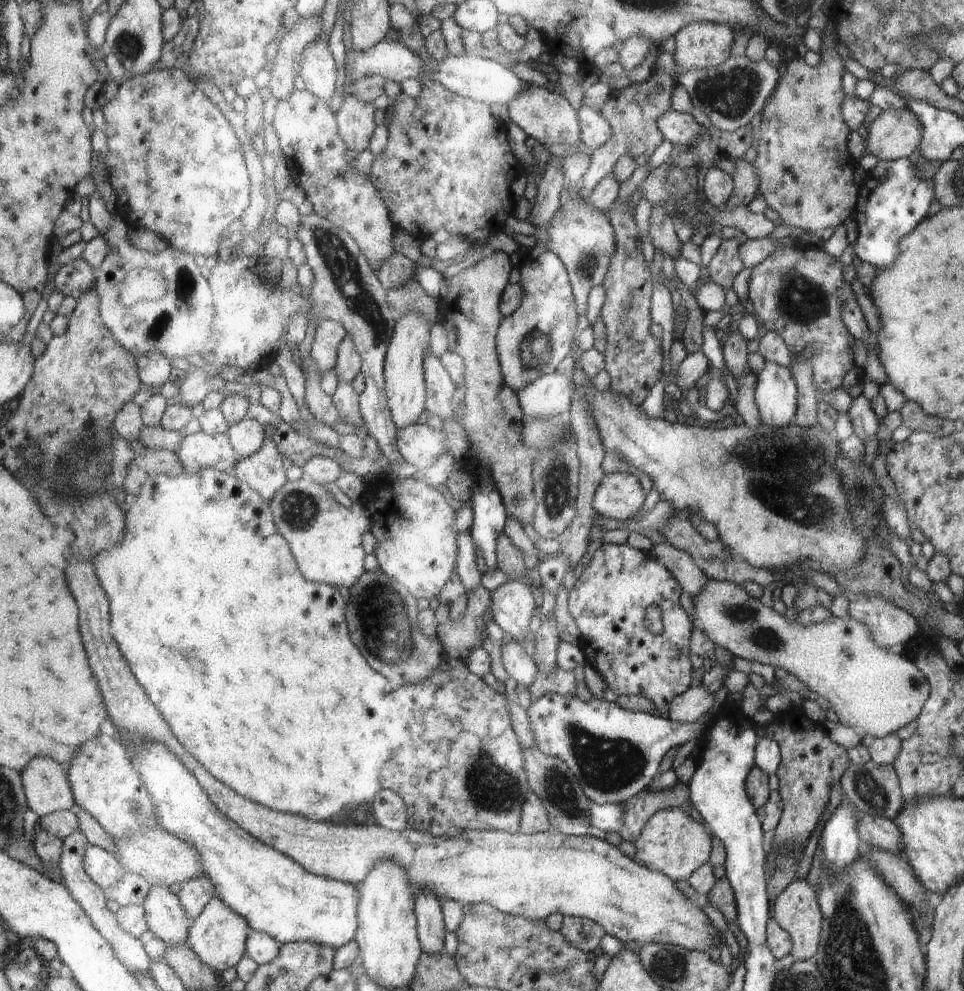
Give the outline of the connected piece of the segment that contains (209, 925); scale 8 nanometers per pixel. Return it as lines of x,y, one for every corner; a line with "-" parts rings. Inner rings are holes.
219,895
212,899
206,910
194,921
187,945
193,948
208,966
220,973
228,968
237,968
247,955
250,931
248,920

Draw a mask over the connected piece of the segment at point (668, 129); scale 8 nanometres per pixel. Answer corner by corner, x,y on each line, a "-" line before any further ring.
668,109
657,120
664,141
674,144
694,145
693,142
704,132
710,130
700,125
689,113

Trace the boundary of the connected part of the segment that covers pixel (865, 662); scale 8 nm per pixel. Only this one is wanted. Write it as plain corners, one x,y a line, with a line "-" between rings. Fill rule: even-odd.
709,579
705,584
703,591
700,591
696,597
693,598
694,603
694,616
692,620
692,625
698,625
702,632
705,632
709,639
718,646
730,650
734,657
744,658
744,660
750,660
750,662
761,662
762,664
772,664
772,666
780,666
788,672
794,673
812,692
818,692
820,696
824,696
828,702
832,705
832,710
840,716
840,722
846,726
851,726
865,737
883,737
892,733
896,733
900,728
906,726
912,720
919,718
922,707
926,702
926,699
929,697
930,685
927,681
927,678
923,675
923,672
920,672
919,667
908,658
905,654
901,654
897,650
890,650
884,647
880,647
872,640
871,632
867,629
867,625
862,624
856,619
852,619
850,616
847,618
839,618
833,616
830,621
824,621
823,623
812,625
811,627
806,627
799,629
794,622
789,622
785,614
781,616
780,614
774,612
770,607
766,607
760,603
760,599
749,595
745,587
740,585
714,579

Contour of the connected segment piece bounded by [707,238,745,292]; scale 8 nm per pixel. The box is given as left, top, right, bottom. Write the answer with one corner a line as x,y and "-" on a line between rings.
722,238
720,247
714,254
710,266
707,267
711,280
722,287
724,292
732,287
735,276
745,268
738,252
739,246
735,238

